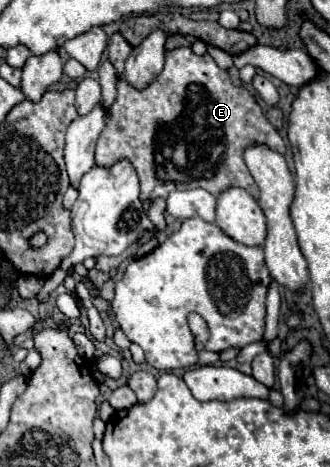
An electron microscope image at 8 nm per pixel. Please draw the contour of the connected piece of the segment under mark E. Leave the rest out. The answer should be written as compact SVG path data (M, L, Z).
M179 47L165 53L165 69L159 77L147 85L147 89L137 91L125 79L119 77L117 101L111 107L111 117L103 133L97 139L95 165L111 167L115 161L127 159L141 183L141 201L153 201L157 197L167 197L171 191L185 191L203 187L213 195L219 195L231 187L245 189L251 197L259 197L259 189L247 171L243 161L243 149L247 145L267 145L277 153L285 153L285 141L275 131L275 127L265 119L255 97L245 87L235 87L229 73L213 61L211 55L195 55L189 47Z

